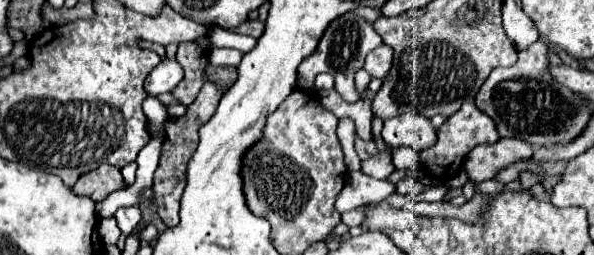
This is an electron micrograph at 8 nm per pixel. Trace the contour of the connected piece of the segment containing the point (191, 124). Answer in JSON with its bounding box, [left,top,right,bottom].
[151,81,221,227]

